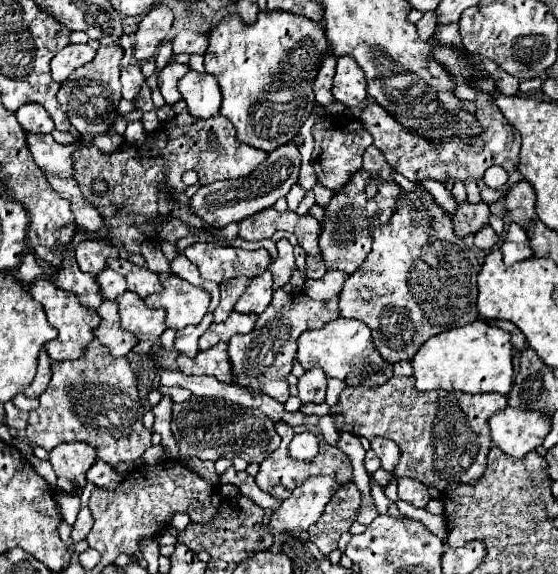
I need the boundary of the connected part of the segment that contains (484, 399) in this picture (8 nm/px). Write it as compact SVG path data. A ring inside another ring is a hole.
M391 377L387 385L375 389L345 387L329 415L341 433L349 431L357 437L387 437L395 441L401 457L393 475L417 479L425 487L435 487L441 495L445 495L455 485L473 485L481 479L487 469L487 453L491 449L489 417L505 407L507 397L497 393L421 393L415 389L415 377Z

